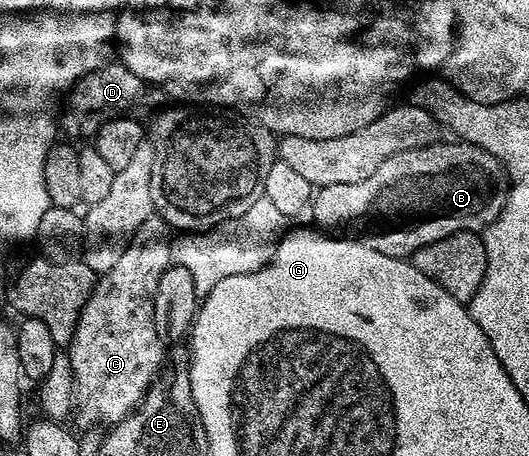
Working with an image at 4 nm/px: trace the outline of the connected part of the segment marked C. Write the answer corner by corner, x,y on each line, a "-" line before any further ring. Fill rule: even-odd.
156,214
149,216
147,222
139,226
119,262
115,262
115,266
111,266
111,270
104,273
95,284
93,293
81,310
73,343
67,348
77,384
83,384
91,398
101,399
99,408
105,408
107,414
115,418
115,424
125,419
140,404
167,364
166,341
161,339
159,330
155,330
155,290
161,275
171,267
173,249
170,237
165,237
170,232
169,225

